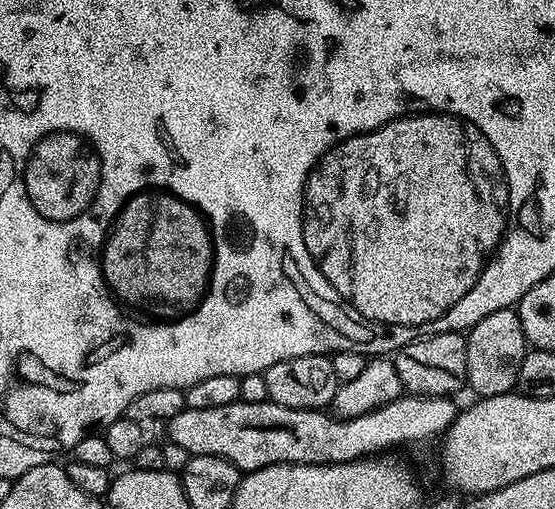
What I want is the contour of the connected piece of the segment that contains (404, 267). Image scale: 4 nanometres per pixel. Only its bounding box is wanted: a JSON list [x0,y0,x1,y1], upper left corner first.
[302,113,508,327]

